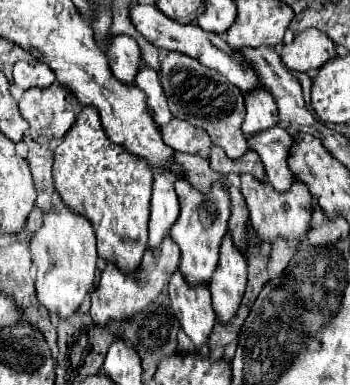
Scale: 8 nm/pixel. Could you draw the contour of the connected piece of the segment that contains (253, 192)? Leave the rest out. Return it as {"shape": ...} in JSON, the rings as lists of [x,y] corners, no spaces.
{"shape":[[[242,174],[240,178],[242,178],[240,190],[250,208],[250,224],[264,242],[272,244],[276,240],[288,240],[288,238],[302,240],[310,232],[310,220],[314,214],[314,198],[304,182],[296,180],[292,190],[276,192],[270,188],[270,184],[262,184],[256,178],[250,178],[250,174]]]}

